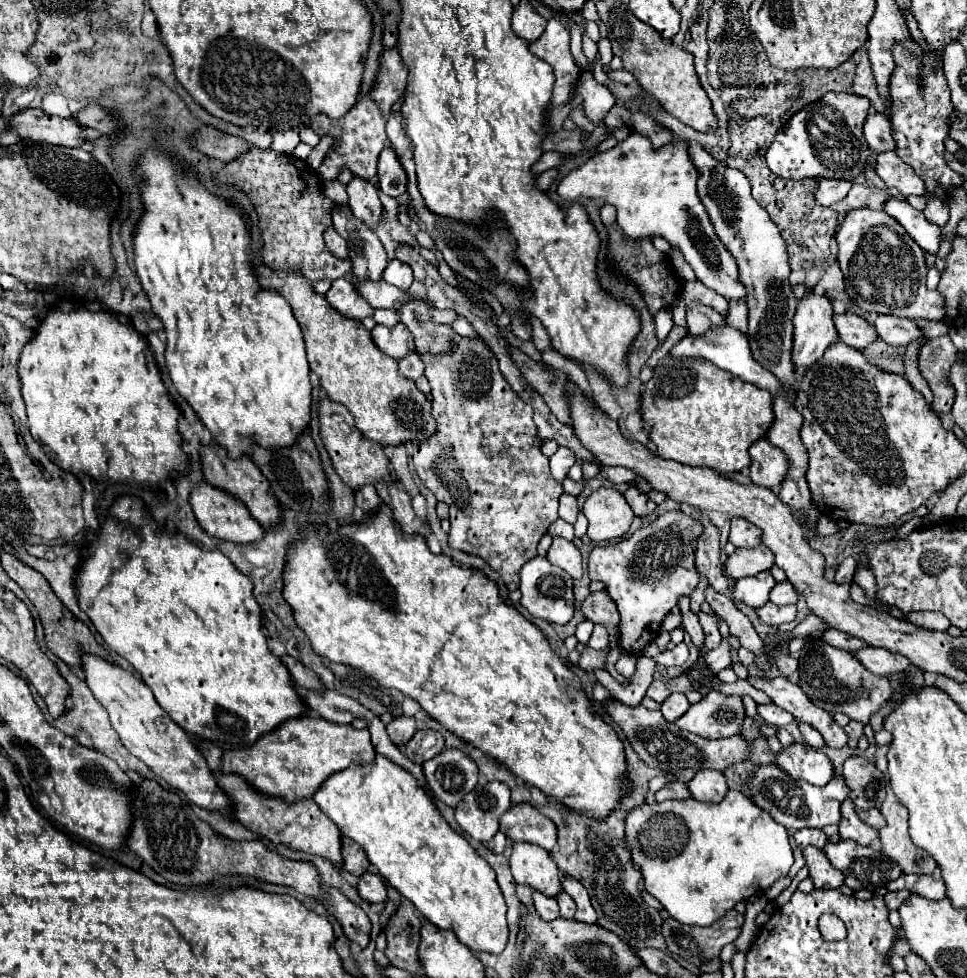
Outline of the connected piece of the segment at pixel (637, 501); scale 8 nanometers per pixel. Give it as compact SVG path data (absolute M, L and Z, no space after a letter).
M631 486L623 496L625 496L625 500L629 502L629 506L633 508L633 512L635 512L637 518L649 516L649 514L653 514L653 510L657 508L655 502L651 502L651 500L647 498L647 494L639 492L635 486Z

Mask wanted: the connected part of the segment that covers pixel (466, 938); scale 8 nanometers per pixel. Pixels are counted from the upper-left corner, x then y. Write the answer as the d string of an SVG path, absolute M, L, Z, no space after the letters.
M377 754L377 758L371 762L371 764L351 764L347 770L341 770L333 776L329 776L323 786L315 792L313 800L317 802L317 806L323 810L323 814L327 814L335 824L337 828L341 830L343 836L355 840L367 854L367 858L371 860L371 864L377 868L377 872L387 880L389 886L393 886L403 898L407 898L409 902L413 902L413 906L427 918L431 920L435 926L439 928L447 928L447 930L453 930L455 936L459 938L459 942L463 942L465 946L469 946L473 952L489 952L489 954L501 954L505 950L505 944L507 944L507 938L509 938L509 928L507 928L507 920L505 920L505 912L507 912L507 906L505 906L505 900L503 900L503 894L501 894L501 888L495 880L495 870L475 852L475 848L463 838L459 836L447 822L445 818L441 816L441 812L435 808L435 804L431 802L431 798L417 786L415 778L411 774L407 774L407 770L399 768L397 764L393 764L391 760L383 758Z

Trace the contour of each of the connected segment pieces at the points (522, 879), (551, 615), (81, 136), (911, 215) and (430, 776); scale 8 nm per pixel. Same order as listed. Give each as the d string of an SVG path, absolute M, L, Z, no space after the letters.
M513 844L511 872L517 884L531 886L533 890L549 898L555 898L563 890L559 880L559 868L551 860L551 854L535 844Z
M535 556L527 564L523 564L519 572L519 590L521 590L521 606L531 612L535 618L543 618L551 624L567 624L575 614L575 598L573 598L573 578L563 572L559 566L553 566L543 556Z
M23 110L13 116L11 126L23 138L55 146L79 146L85 142L85 128L73 118L51 116L43 110Z
M895 198L887 200L885 212L893 216L925 252L937 254L943 232L937 224L927 222L927 218L913 206L909 206L905 200L895 200Z
M443 750L439 756L423 762L429 790L437 800L455 808L465 794L477 786L477 764L461 750Z

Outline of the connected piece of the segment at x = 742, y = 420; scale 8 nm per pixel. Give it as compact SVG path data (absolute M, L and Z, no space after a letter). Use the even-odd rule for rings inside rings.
M665 356L655 368L655 376L647 382L641 396L643 420L653 422L651 442L657 444L657 454L667 460L675 460L689 466L715 468L721 474L739 472L749 466L749 446L765 438L773 422L773 398L771 394L755 388L755 384L745 382L727 370L713 366L709 360L699 358L675 358Z

